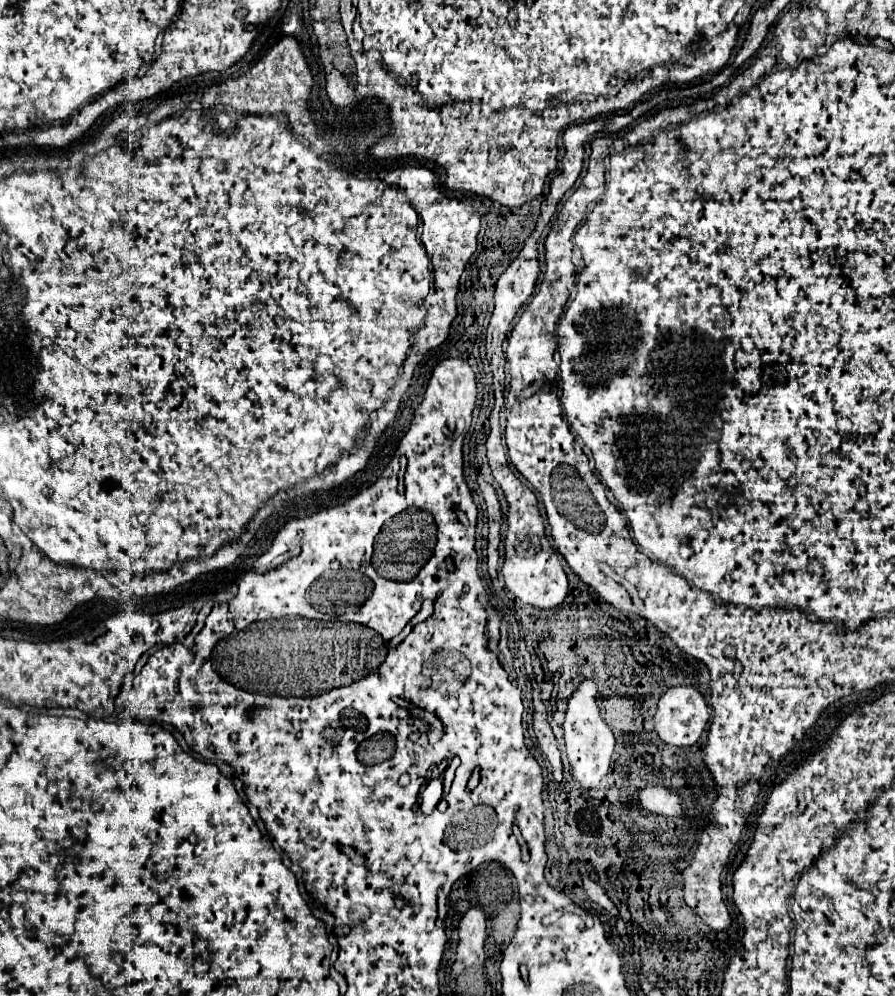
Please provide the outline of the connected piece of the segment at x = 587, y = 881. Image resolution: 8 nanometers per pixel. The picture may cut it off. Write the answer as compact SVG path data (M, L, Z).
M584 877L582 881L584 881L584 893L588 895L588 899L590 899L590 901L594 901L594 903L598 903L600 907L604 907L612 917L616 917L616 915L618 915L618 909L616 909L616 907L614 907L614 903L606 897L604 889L602 889L600 885L596 885L590 877Z

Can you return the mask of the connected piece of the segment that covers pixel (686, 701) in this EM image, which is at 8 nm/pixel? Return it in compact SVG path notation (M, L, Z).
M670 687L658 701L658 711L654 715L654 729L660 735L664 743L678 745L678 747L688 747L694 745L711 718L711 710L704 701L704 695L694 689L694 687Z

